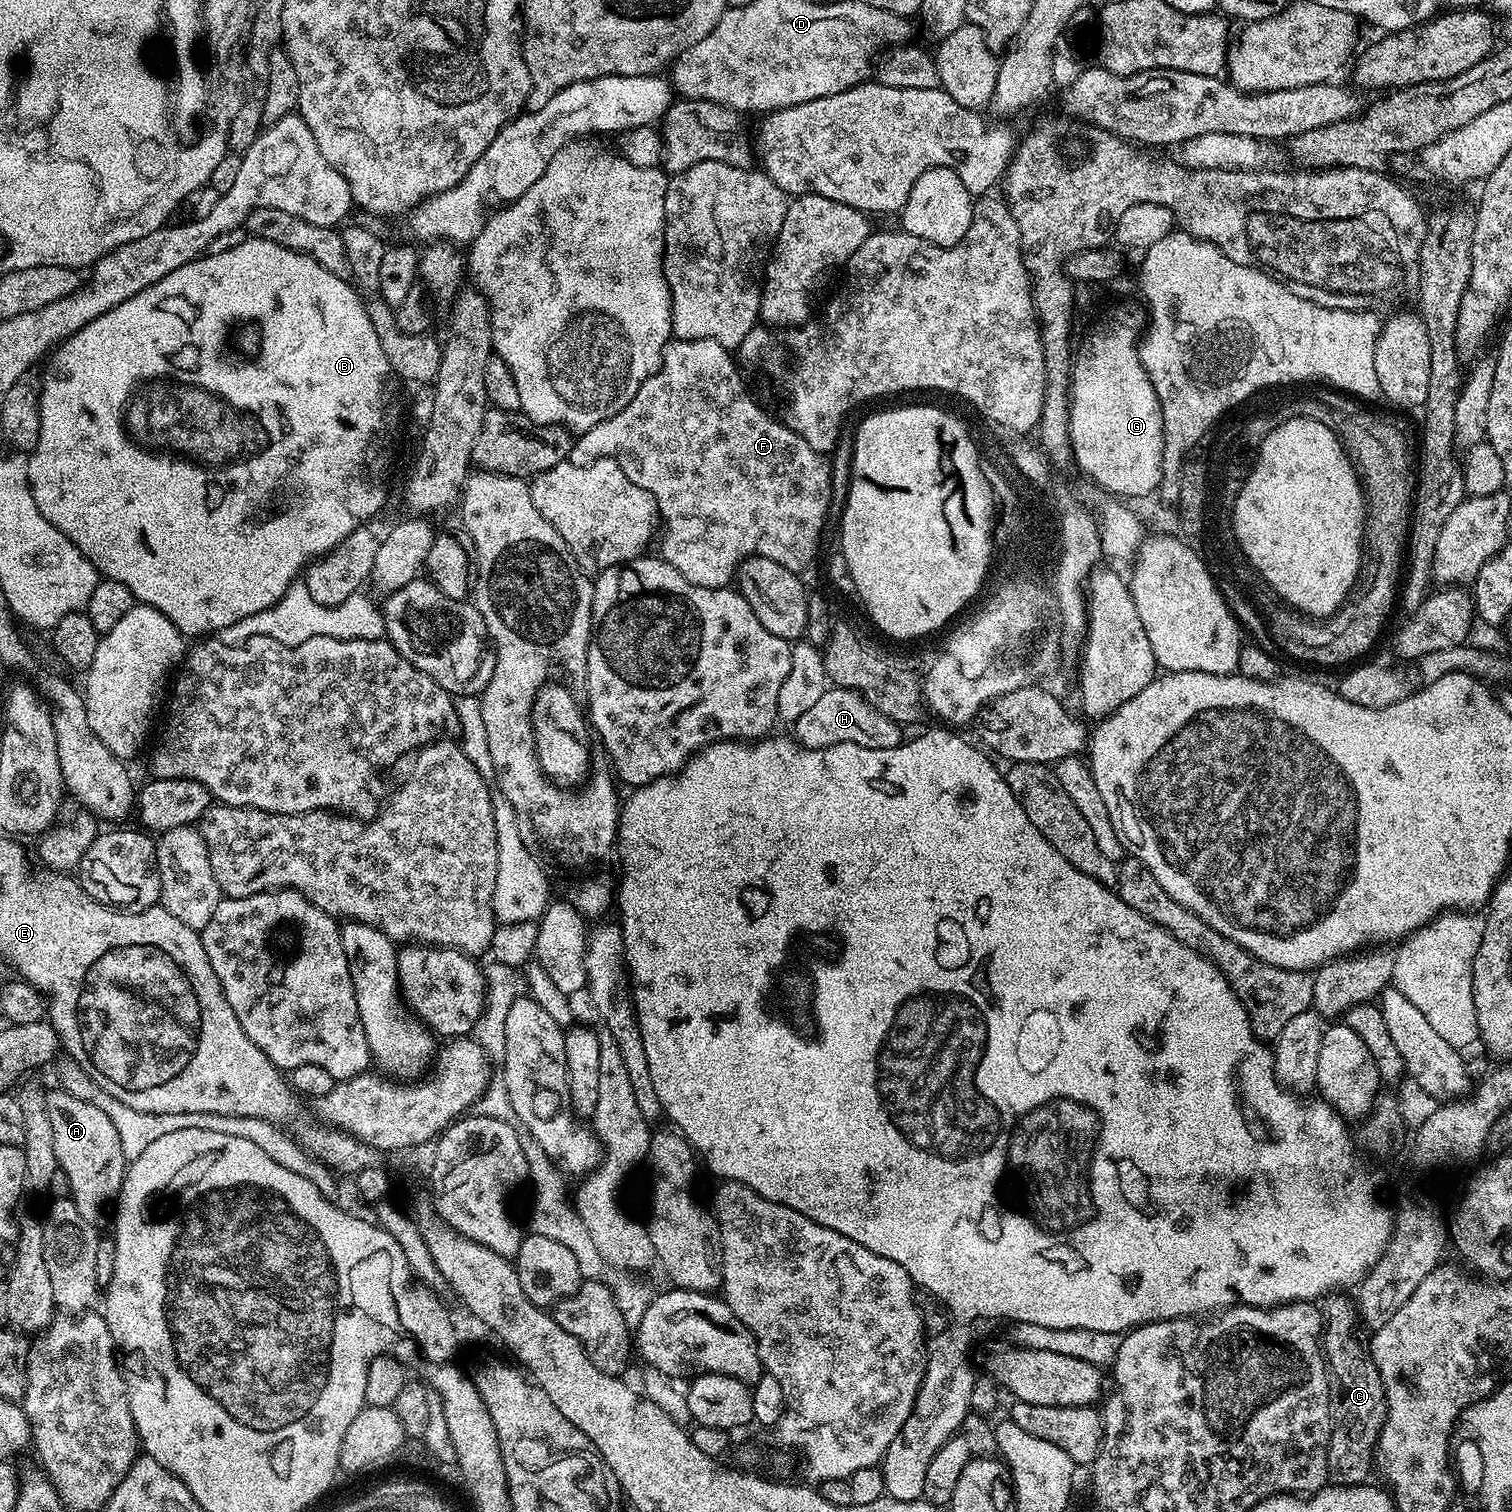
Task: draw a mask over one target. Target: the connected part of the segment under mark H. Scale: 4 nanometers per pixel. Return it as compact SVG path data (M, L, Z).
M835 686L829 687L811 710L806 710L802 718L794 721L794 728L794 739L802 748L829 748L842 742L854 742L874 750L886 750L902 743L899 723L874 710L874 706L870 706L870 702L866 702L858 693Z

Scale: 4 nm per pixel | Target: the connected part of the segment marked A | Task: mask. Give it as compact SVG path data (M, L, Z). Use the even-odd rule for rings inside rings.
M63 1090L43 1093L46 1114L50 1118L50 1130L54 1136L54 1154L56 1155L56 1167L66 1174L68 1179L68 1196L78 1206L78 1214L82 1218L93 1222L104 1212L104 1207L111 1205L119 1197L120 1188L124 1184L126 1161L122 1154L122 1142L118 1142L118 1130L114 1130L114 1122L98 1110L90 1102L82 1102L82 1098L74 1098L74 1094Z

